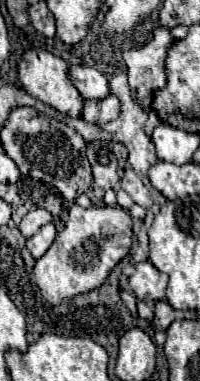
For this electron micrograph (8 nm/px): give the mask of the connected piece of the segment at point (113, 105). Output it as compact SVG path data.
M110 92L106 98L98 100L98 108L96 108L96 114L98 114L98 118L86 118L86 120L102 124L102 122L114 120L114 118L118 116L118 110L120 110L120 102L118 102L118 98L116 98L116 96Z

